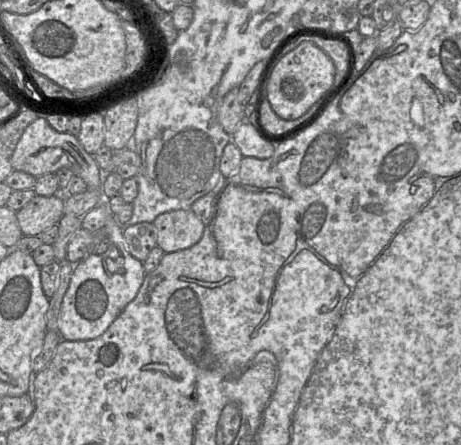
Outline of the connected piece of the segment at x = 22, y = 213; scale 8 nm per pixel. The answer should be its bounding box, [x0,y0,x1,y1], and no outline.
[16,195,64,236]

